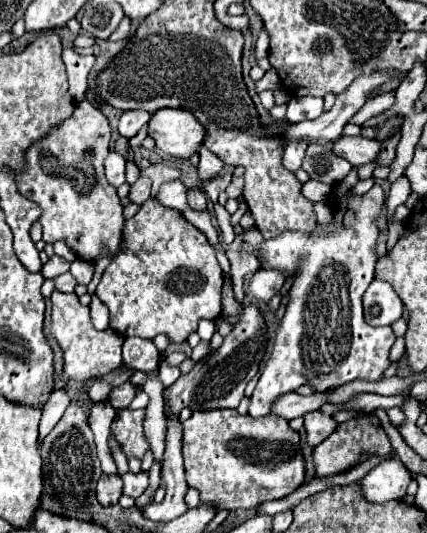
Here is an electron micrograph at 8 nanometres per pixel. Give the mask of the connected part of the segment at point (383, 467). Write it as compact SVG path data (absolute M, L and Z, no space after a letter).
M389 458L379 462L373 470L369 470L361 480L361 492L367 502L383 504L389 500L401 500L411 482L409 470L403 466L399 458Z

